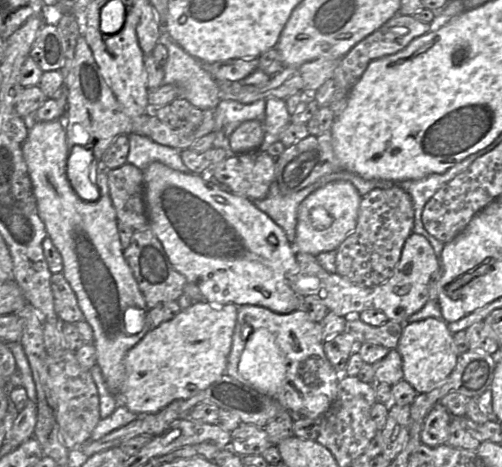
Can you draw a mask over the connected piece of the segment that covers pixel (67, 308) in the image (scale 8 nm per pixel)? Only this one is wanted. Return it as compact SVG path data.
M62 272L51 275L50 286L54 310L60 322L77 323L84 321L84 315L77 304L77 298Z

